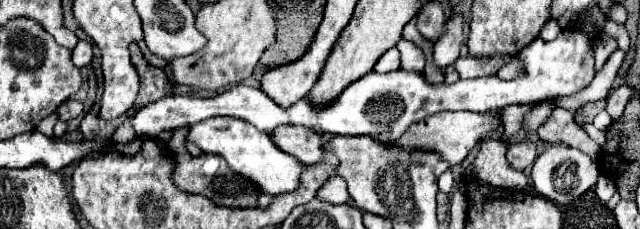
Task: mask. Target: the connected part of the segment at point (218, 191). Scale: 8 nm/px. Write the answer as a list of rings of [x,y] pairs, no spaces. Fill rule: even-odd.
[[[183,126],[183,128],[175,128],[173,130],[173,152],[175,152],[175,184],[179,188],[183,188],[185,192],[189,194],[201,194],[201,196],[207,196],[209,200],[213,200],[215,204],[219,206],[229,206],[229,208],[257,208],[257,198],[261,194],[261,190],[257,188],[257,184],[253,184],[249,178],[241,176],[241,174],[235,174],[227,162],[221,160],[219,168],[215,170],[215,174],[205,174],[203,172],[203,160],[205,160],[205,154],[199,156],[199,158],[193,158],[187,148],[185,148],[185,138],[189,134],[189,126]]]

